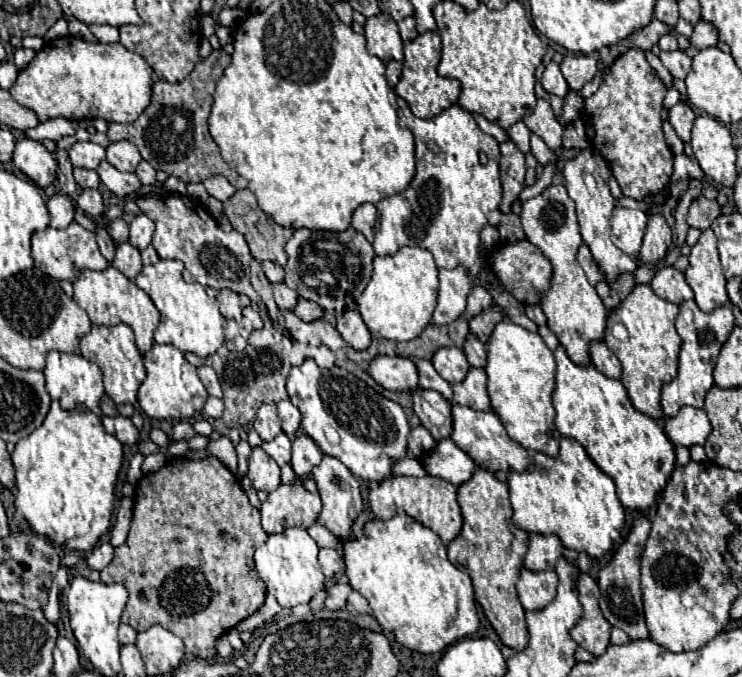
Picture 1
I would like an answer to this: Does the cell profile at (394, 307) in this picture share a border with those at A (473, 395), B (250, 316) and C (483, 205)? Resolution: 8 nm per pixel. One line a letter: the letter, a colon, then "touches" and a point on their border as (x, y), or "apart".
A: apart
B: apart
C: touches (412, 246)

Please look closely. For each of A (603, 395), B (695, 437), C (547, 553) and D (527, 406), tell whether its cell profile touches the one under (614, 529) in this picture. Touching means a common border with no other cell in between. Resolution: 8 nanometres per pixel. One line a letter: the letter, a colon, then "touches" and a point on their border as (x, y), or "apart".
A: touches (598, 467)
B: apart
C: touches (550, 534)
D: touches (548, 454)

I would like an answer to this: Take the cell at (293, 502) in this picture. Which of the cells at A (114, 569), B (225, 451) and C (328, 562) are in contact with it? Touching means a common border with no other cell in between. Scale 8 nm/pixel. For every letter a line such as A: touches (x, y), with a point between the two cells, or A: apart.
A: touches (261, 523)
B: apart
C: apart

